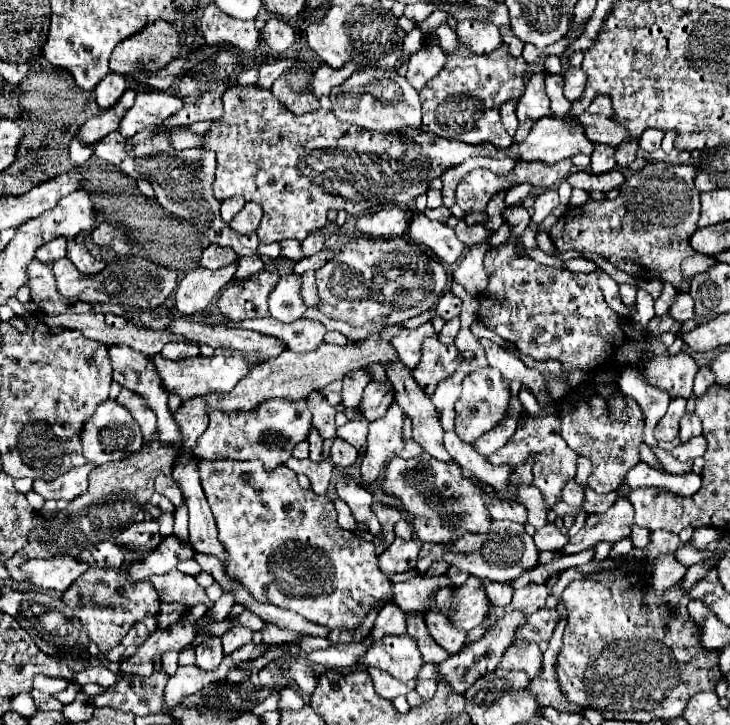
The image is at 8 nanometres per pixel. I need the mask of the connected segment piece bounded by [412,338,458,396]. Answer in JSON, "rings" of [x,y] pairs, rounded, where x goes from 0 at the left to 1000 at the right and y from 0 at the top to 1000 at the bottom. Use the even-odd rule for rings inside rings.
{"rings":[[[584,466],[581,483],[578,483],[578,497],[567,508],[564,519],[578,532],[578,538],[586,546],[592,546],[592,541],[597,538],[597,530],[603,524],[619,519],[619,513],[627,508],[625,497],[627,497],[625,477],[608,477],[600,466]],[[616,491],[622,491],[622,505],[619,505]]]}

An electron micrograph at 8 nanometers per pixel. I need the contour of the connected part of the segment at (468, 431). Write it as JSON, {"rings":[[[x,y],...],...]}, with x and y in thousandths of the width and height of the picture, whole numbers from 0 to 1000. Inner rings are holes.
{"rings":[[[663,508],[655,513],[647,513],[636,524],[636,538],[630,552],[625,554],[625,599],[636,604],[636,610],[647,612],[655,601],[674,593],[677,585],[685,582],[685,574],[693,571],[699,552],[699,527],[688,521],[685,510],[679,508]],[[652,563],[652,568],[647,568]]]}

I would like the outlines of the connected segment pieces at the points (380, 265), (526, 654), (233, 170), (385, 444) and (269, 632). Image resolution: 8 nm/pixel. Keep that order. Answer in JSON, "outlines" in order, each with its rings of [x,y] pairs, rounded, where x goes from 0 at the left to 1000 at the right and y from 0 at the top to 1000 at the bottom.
{"outlines":[[[[490,326],[485,334],[477,334],[458,356],[452,356],[438,372],[433,372],[433,394],[438,408],[436,428],[455,441],[468,441],[482,450],[499,450],[504,444],[545,447],[597,422],[597,414],[611,400],[611,370],[592,353],[592,348],[586,348],[586,342],[581,342],[578,337],[564,337],[551,326]]],[[[710,883],[693,894],[682,921],[718,924],[726,935],[734,935],[742,921],[742,899],[737,897],[737,888]]],[[[370,124],[348,127],[345,160],[342,174],[326,171],[312,174],[310,168],[299,168],[282,182],[279,204],[293,207],[299,218],[296,232],[296,251],[293,268],[296,273],[307,276],[312,270],[329,268],[337,276],[356,281],[360,290],[358,308],[351,317],[356,335],[384,334],[389,328],[416,331],[427,320],[438,320],[447,309],[449,290],[474,290],[485,298],[499,298],[507,290],[518,287],[556,287],[573,268],[581,268],[595,246],[603,246],[614,232],[630,229],[641,215],[674,215],[674,218],[704,218],[718,223],[742,221],[759,226],[770,218],[784,218],[786,212],[808,212],[814,199],[803,190],[800,174],[792,166],[770,166],[770,163],[742,163],[737,166],[721,196],[710,204],[701,201],[696,207],[679,207],[674,199],[636,199],[636,196],[616,196],[592,182],[548,182],[548,188],[521,188],[518,182],[504,182],[501,177],[471,171],[460,166],[455,152],[433,152],[414,160],[403,160],[392,154],[389,146],[375,135]]],[[[540,554],[526,577],[518,577],[507,585],[507,599],[504,599],[504,618],[493,640],[493,662],[499,670],[510,670],[518,665],[523,657],[532,634],[537,634],[551,618],[553,618],[553,604],[551,604],[551,579],[553,568],[548,560]]],[[[367,861],[359,869],[359,883],[362,886],[405,886],[411,880],[416,880],[416,877],[408,874],[408,872],[400,872],[400,869],[386,869],[386,866],[375,863],[375,861]]]]}

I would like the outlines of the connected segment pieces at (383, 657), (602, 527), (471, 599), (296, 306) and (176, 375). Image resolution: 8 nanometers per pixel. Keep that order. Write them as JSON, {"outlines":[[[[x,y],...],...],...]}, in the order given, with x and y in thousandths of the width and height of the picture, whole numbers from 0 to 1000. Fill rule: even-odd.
{"outlines":[[[[562,874],[553,877],[526,877],[501,905],[490,910],[490,919],[521,921],[534,927],[542,938],[562,941],[573,932],[581,908]]],[[[849,687],[841,698],[836,698],[825,709],[808,709],[803,714],[800,728],[778,745],[778,750],[767,759],[770,764],[792,764],[803,756],[816,753],[819,748],[847,748],[863,742],[868,723],[868,701],[858,687]]],[[[644,794],[636,808],[616,814],[605,814],[597,819],[597,830],[611,841],[616,833],[625,833],[625,841],[614,844],[614,852],[622,858],[627,869],[644,872],[668,850],[668,822],[658,797]]],[[[392,378],[384,389],[373,397],[367,408],[367,428],[370,436],[384,444],[403,444],[414,439],[416,428],[422,425],[411,406],[414,386],[405,378]]],[[[293,483],[290,491],[268,491],[255,497],[230,497],[214,488],[205,497],[211,499],[225,535],[230,535],[230,543],[244,543],[249,554],[266,546],[282,546],[288,541],[315,541],[326,530],[326,524],[332,524],[342,513],[340,499],[326,486],[315,483]]]]}

